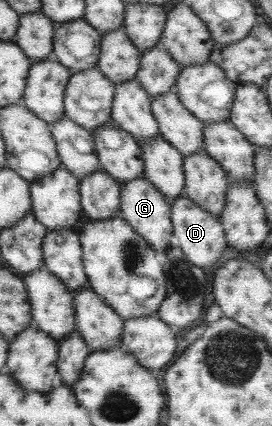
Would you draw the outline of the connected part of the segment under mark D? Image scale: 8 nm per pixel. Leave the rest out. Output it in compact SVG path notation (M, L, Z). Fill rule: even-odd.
M179 194L178 198L172 200L170 207L171 234L177 247L182 250L184 259L198 268L212 268L220 254L224 252L227 244L225 236L217 216L199 208L185 194Z

